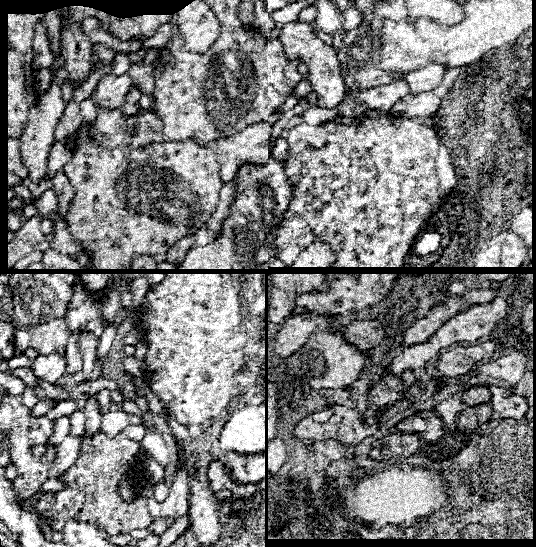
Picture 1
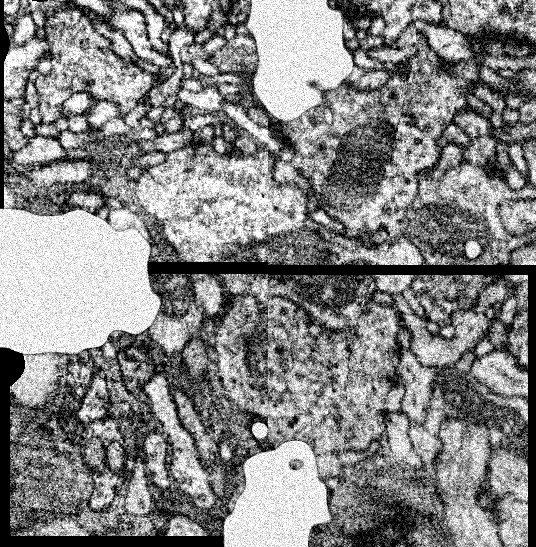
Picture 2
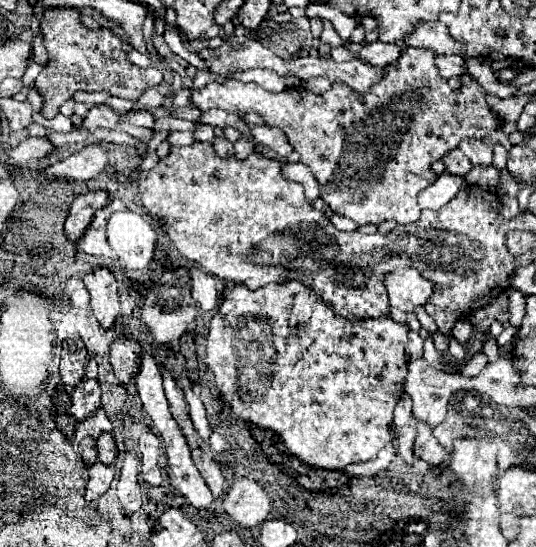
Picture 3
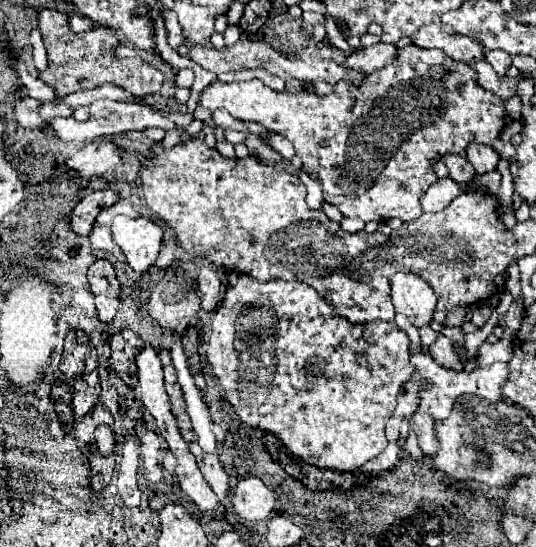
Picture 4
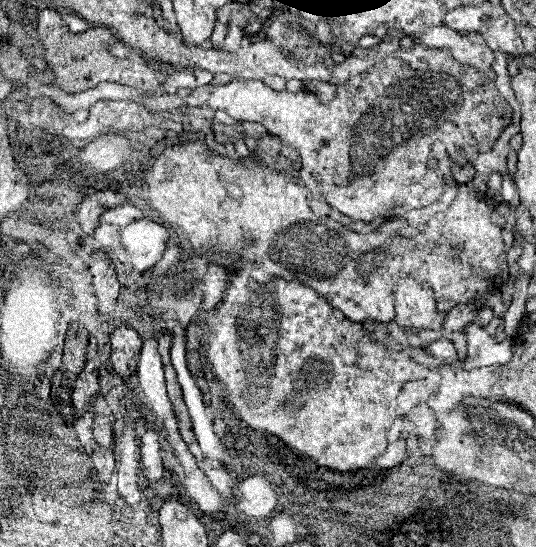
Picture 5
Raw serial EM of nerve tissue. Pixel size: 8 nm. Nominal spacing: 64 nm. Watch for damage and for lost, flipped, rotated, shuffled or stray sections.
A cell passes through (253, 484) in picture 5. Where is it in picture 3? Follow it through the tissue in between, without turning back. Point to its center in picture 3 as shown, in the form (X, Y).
(245, 502)

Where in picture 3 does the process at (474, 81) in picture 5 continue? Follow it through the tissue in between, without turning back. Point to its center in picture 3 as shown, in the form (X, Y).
(373, 152)

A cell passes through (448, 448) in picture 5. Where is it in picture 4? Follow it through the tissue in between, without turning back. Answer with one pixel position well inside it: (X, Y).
(510, 435)

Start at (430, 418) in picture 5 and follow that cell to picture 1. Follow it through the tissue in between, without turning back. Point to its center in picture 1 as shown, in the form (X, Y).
(420, 80)

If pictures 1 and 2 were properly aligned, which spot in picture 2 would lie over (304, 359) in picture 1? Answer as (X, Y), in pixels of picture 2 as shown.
(178, 300)

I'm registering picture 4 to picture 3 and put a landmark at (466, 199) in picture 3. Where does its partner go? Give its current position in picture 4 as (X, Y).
(466, 199)

